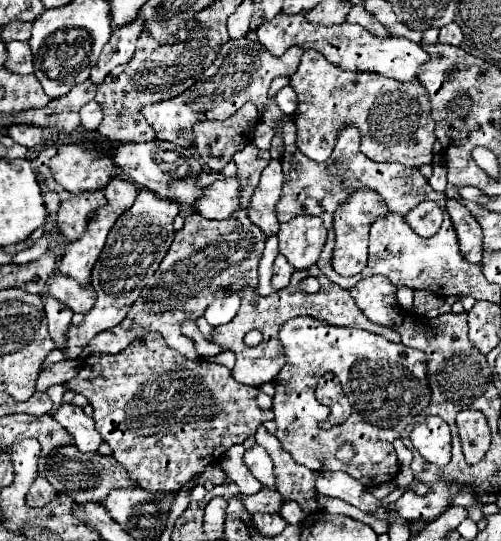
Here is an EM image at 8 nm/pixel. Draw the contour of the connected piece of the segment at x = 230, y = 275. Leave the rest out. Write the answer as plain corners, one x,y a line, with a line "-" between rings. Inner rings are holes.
248,143
244,149
240,149
234,155
234,163
238,165
238,177
242,179
242,209
234,213
232,217
224,221
212,221
202,217
200,213
190,213
186,217
186,223
180,231
176,231
176,237
162,259
158,271
148,279
146,287
140,291
138,301
132,303
128,317
102,333
98,333
88,345
92,353
118,353
132,343
132,339
140,339
146,331
160,331
166,337
166,343
180,351
184,357
192,361
216,361
216,357
202,357
196,351
196,345
190,337
180,333
180,327
184,321
196,321
204,315
206,307
222,295
236,293
244,285
258,285
258,263
262,259
266,235
260,231
258,225
254,225
248,219
248,203
254,193
254,189
260,183
260,173
268,165
270,153
256,149
252,143

